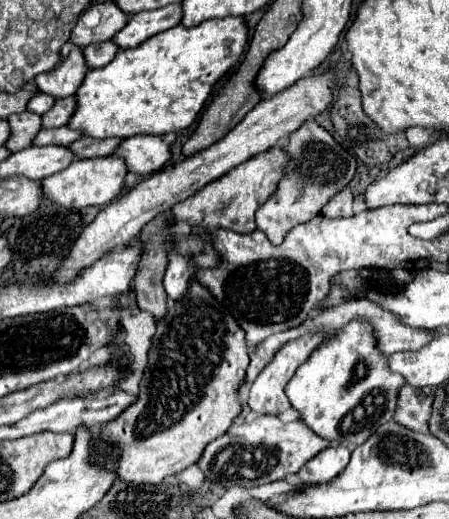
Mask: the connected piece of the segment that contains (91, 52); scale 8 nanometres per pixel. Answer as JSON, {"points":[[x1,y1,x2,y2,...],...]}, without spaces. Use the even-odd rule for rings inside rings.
{"points":[[104,41,104,43,94,43,82,49,84,59,88,69,96,69,96,67,104,67,106,63,110,63,116,55,118,47,112,41]]}

